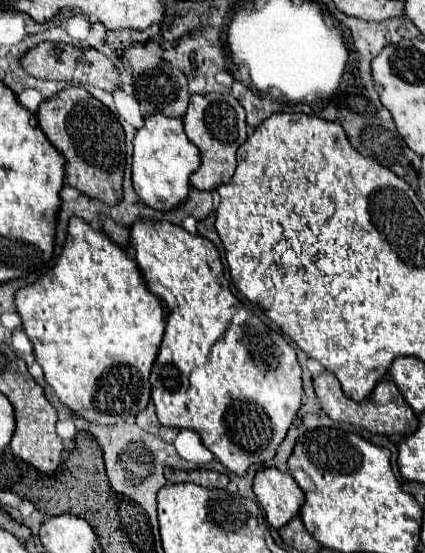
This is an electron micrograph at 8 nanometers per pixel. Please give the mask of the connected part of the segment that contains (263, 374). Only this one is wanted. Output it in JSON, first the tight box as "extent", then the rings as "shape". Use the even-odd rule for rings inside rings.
{"extent":[131,219,301,475],"shape":[[[139,219],[131,225],[135,261],[147,289],[167,305],[167,327],[159,355],[151,371],[151,399],[159,423],[165,427],[187,427],[201,435],[203,445],[233,473],[245,475],[253,463],[271,459],[285,439],[301,405],[301,367],[295,349],[283,335],[273,333],[263,321],[251,321],[251,311],[231,293],[223,277],[217,247],[169,221]]]}

